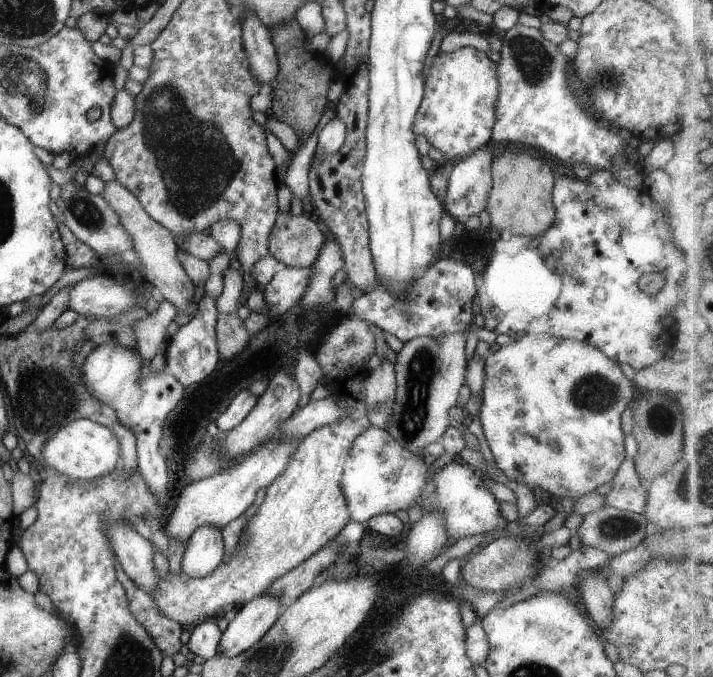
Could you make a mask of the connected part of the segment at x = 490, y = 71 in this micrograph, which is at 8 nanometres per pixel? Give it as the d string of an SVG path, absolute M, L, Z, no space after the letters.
M470 46L435 56L424 83L423 96L412 124L413 134L425 136L433 148L437 148L451 160L459 154L471 154L473 150L490 140L495 124L495 103L498 95L496 64L484 52Z

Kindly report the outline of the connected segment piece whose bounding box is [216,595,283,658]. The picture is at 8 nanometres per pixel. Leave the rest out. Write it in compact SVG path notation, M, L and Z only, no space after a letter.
M261 595L237 607L234 618L222 631L216 652L234 657L255 644L271 628L282 612L278 598Z

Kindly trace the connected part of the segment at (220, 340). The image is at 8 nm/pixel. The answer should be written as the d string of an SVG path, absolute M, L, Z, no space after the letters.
M235 313L217 314L214 329L218 354L223 360L229 360L239 353L250 337L243 321Z

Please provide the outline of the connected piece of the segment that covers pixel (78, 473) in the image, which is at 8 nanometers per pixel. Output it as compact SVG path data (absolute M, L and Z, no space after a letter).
M89 419L72 420L50 435L44 442L41 456L51 472L86 481L115 470L121 462L117 438L108 427Z

